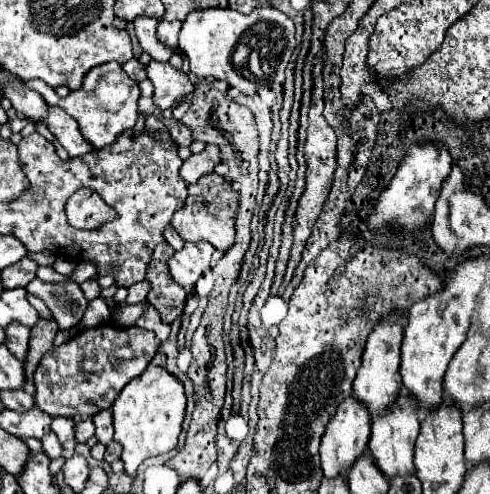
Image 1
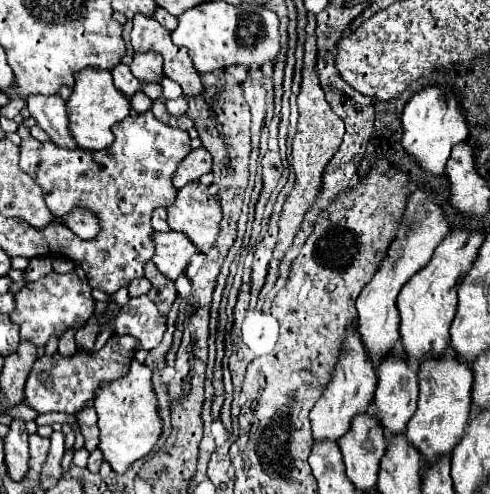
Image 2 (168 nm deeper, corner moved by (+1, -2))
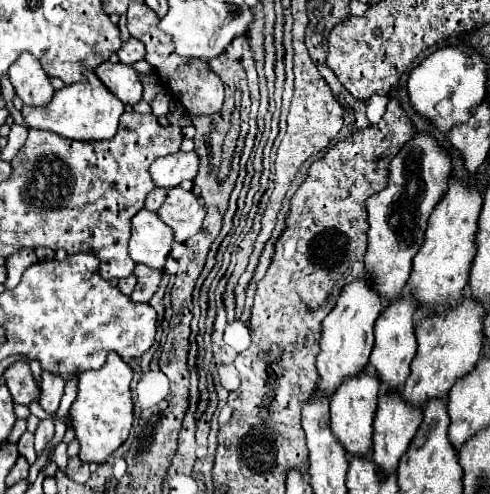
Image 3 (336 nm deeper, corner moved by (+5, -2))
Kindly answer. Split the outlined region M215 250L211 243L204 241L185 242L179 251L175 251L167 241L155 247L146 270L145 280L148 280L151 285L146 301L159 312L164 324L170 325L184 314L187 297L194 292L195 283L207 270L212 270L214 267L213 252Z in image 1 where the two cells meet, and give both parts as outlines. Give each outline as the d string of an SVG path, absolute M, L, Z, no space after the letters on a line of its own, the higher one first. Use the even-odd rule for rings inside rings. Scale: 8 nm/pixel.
M167 241L161 242L149 261L145 280L149 281L151 288L146 301L159 312L164 324L172 322L182 316L190 293L173 280L169 273L168 262L174 256L173 246Z
M185 242L168 262L170 276L188 293L193 293L199 278L213 269L215 250L209 242Z

